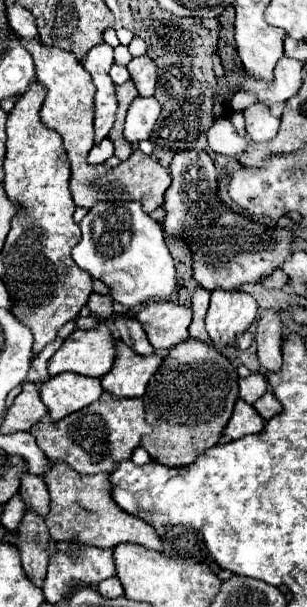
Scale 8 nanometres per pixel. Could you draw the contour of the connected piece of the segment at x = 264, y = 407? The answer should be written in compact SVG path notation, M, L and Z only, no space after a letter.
M267 391L261 399L257 399L255 403L253 403L253 407L257 409L257 413L261 413L261 417L267 421L267 419L271 419L273 415L277 415L279 411L281 411L281 403L275 399L275 395L271 393L271 391Z

